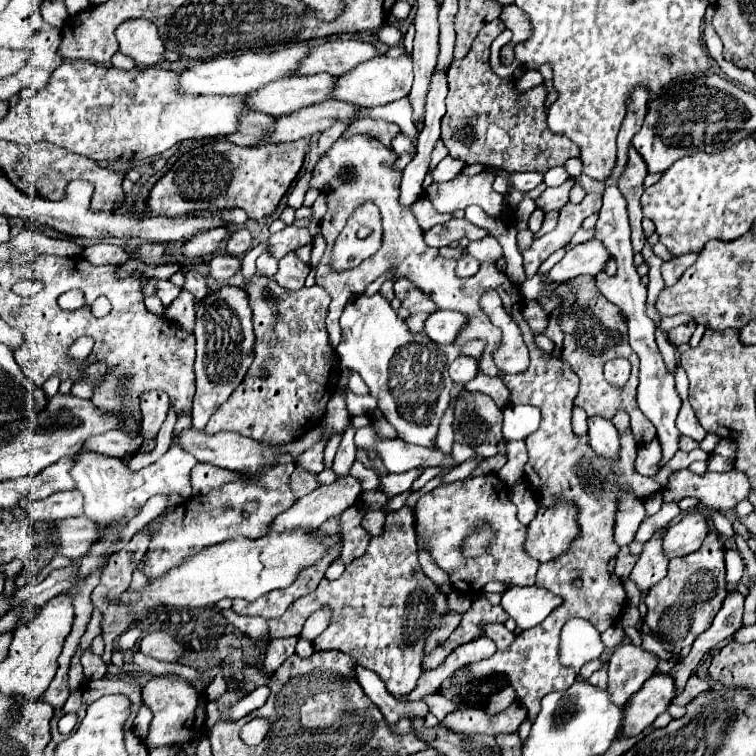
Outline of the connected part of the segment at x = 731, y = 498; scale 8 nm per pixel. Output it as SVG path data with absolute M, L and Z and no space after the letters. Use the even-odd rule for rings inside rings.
M735 468L729 472L705 472L703 476L689 470L675 470L663 488L663 500L671 502L693 496L707 508L731 510L749 496L749 488L747 474Z

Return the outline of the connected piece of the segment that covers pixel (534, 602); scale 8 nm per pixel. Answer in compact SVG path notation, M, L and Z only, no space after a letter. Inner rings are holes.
M515 586L505 590L501 606L517 622L517 628L533 628L547 616L549 594L537 586Z

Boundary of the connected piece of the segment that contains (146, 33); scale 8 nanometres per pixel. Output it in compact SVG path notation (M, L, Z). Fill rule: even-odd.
M145 19L127 20L115 30L115 36L117 36L117 42L119 42L119 50L125 56L129 56L131 60L135 60L137 68L153 66L163 60L163 50L165 48L163 48L163 42L161 42L159 34L157 34L157 26L153 22Z

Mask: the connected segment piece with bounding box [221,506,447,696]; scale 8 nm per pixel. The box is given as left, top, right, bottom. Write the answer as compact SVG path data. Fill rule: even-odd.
M411 506L387 512L383 532L371 538L367 552L361 558L353 560L337 580L323 580L315 592L295 600L277 620L247 618L233 608L221 610L221 616L247 636L261 640L265 636L298 636L307 616L329 606L333 614L331 622L315 640L315 646L321 650L341 650L357 664L373 668L381 680L385 680L385 686L389 686L393 696L409 694L421 676L425 638L447 612L447 596L421 570L413 528L415 520Z

